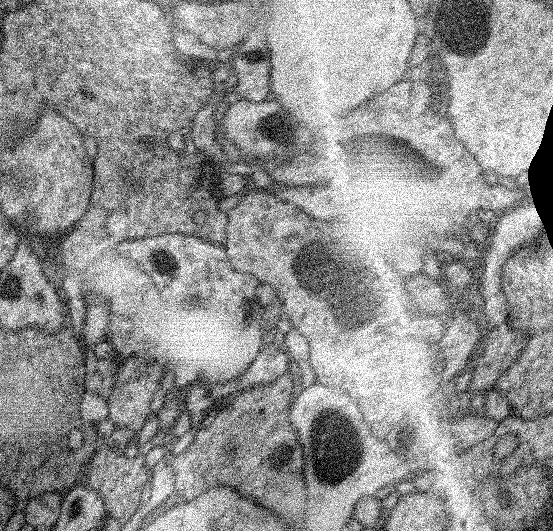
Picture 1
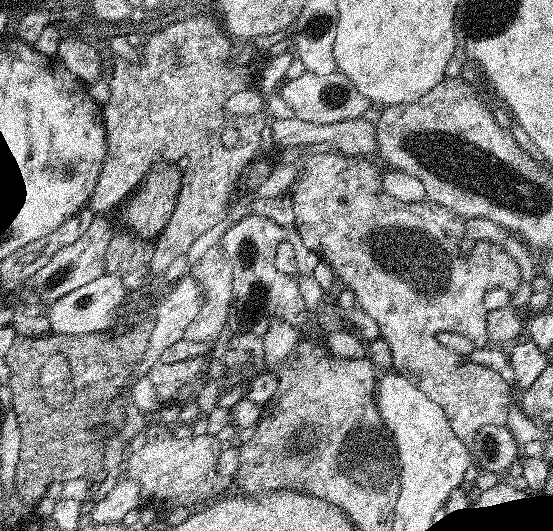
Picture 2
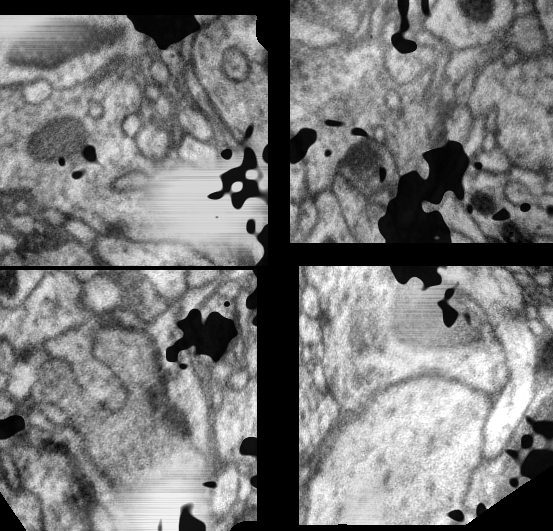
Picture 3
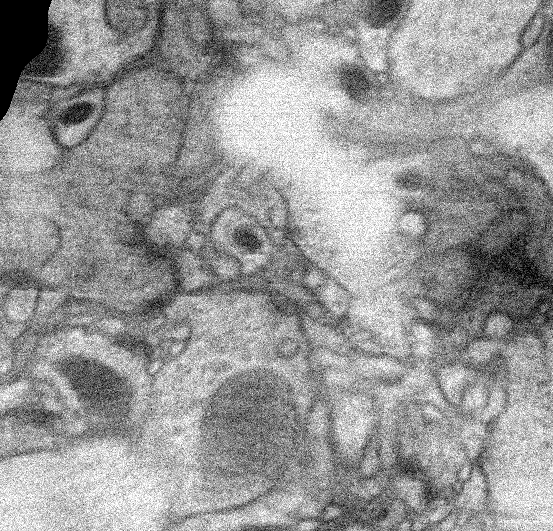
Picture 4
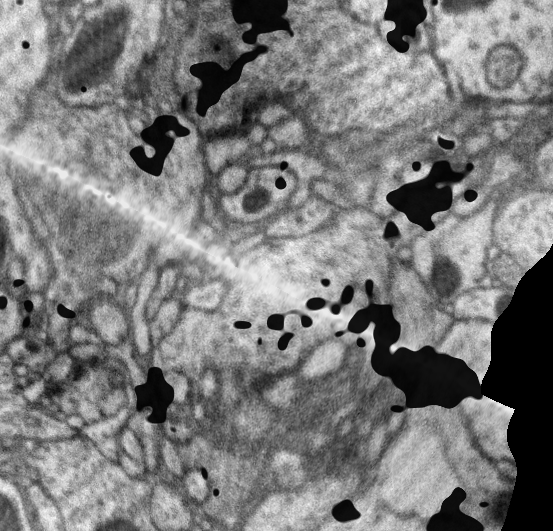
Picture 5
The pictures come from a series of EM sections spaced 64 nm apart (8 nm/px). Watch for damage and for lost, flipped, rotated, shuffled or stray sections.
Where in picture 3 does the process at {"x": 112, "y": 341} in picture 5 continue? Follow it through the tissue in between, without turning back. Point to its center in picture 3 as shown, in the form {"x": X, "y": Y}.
{"x": 488, "y": 282}

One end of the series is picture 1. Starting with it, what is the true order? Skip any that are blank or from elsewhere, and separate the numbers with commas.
1, 2, 3, 4, 5

